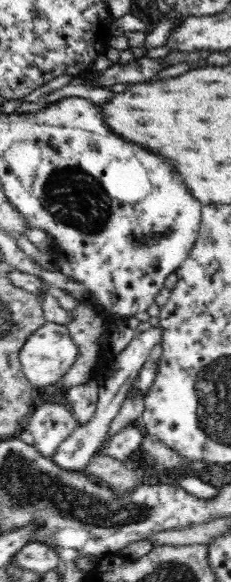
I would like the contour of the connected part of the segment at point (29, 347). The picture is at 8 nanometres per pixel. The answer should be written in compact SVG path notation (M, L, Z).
M47 322L30 335L30 338L23 344L22 351L19 351L19 359L24 374L38 392L54 387L55 383L59 382L69 371L69 367L75 363L75 357L78 357L78 354L78 348L70 336L70 331L63 326Z

